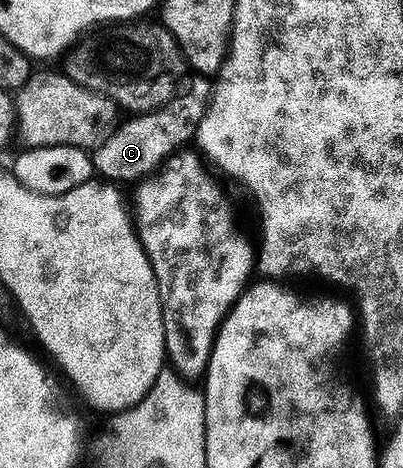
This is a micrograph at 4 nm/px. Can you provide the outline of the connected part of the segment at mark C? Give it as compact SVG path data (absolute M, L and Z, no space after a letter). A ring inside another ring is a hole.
M189 74L182 84L182 93L171 99L162 109L145 115L132 115L121 122L105 143L91 152L90 159L96 166L101 180L112 185L135 185L142 179L156 174L176 152L185 150L195 140L202 117L208 111L210 83L205 76Z

